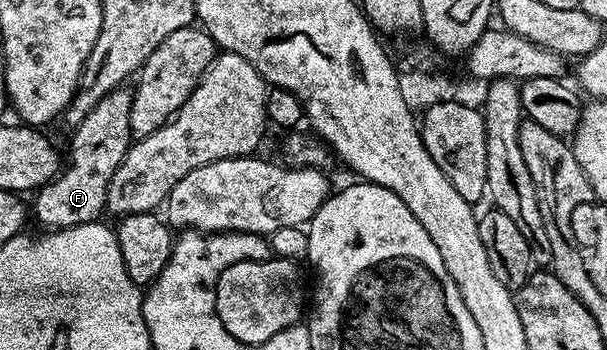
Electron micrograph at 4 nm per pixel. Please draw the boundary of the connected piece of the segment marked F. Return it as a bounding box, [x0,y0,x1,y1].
[31,86,133,229]

